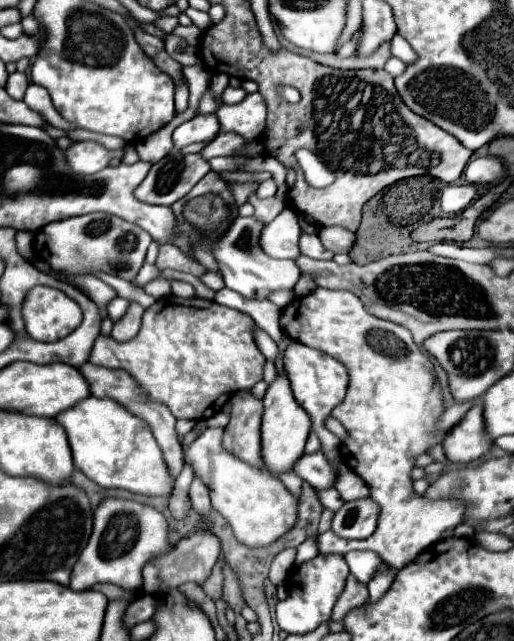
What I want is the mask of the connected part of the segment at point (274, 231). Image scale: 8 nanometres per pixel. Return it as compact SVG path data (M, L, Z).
M268 225L268 235L272 241L266 241L266 227L260 233L260 249L276 259L296 259L300 255L298 237L300 229L286 229L286 225Z

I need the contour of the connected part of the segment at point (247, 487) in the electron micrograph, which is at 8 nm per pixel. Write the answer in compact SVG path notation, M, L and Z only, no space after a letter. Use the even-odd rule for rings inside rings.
M208 427L198 439L194 439L194 443L184 451L184 459L186 461L190 461L192 463L192 467L194 467L194 475L196 477L202 477L202 481L206 481L206 485L208 485L208 489L210 489L210 499L212 499L212 507L216 509L216 511L220 511L226 519L228 519L228 523L230 523L230 527L232 527L232 531L234 531L234 535L236 535L236 539L240 541L240 543L244 543L244 545L248 545L248 547L252 547L252 549L260 549L260 547L268 547L268 545L272 545L274 541L278 541L280 537L284 537L294 525L296 525L296 521L298 521L298 499L294 497L294 495L290 495L290 491L282 485L282 481L278 479L278 477L270 477L270 473L266 473L266 471L260 471L260 469L256 469L256 467L250 467L248 463L244 463L244 461L238 461L236 457L232 457L230 453L226 453L224 449L222 449L222 445L220 445L220 439L222 439L222 429L220 427Z

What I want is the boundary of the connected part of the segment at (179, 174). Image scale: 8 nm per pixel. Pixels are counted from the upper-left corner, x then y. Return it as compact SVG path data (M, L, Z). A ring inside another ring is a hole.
M176 149L172 151L172 155L164 157L162 161L154 163L150 173L146 175L146 179L134 189L134 197L142 203L150 203L150 205L172 205L178 199L182 199L206 173L210 171L210 165L200 157L200 155L182 155Z

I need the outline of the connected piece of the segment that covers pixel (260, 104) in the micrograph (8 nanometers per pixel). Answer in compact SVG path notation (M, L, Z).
M260 93L248 95L240 105L220 105L216 109L216 117L220 119L220 133L234 131L242 135L246 141L254 141L262 137L262 131L266 127L266 115L268 107L266 101L262 101Z

